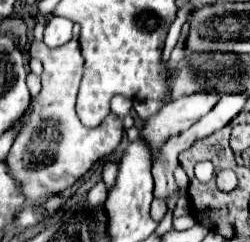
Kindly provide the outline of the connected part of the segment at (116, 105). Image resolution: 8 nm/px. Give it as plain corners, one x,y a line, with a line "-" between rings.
117,95
111,100
111,111
118,115
120,119
123,119
130,113
132,105
133,101
131,99
125,99
125,97

